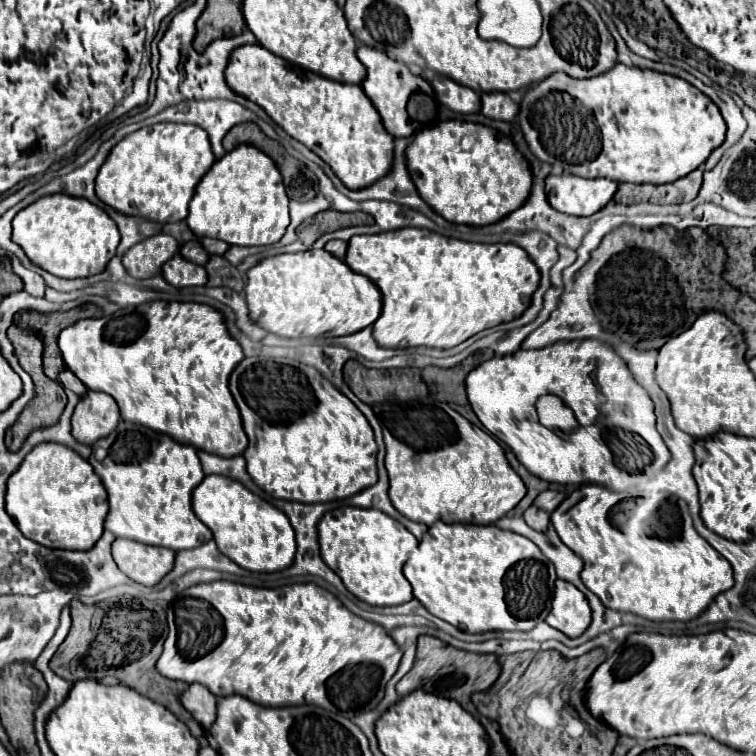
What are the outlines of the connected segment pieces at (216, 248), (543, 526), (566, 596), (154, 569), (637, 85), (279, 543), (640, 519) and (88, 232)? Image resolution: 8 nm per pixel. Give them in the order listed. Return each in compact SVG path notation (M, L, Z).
M204 237L204 239L200 239L200 243L206 247L206 251L210 251L210 253L214 253L214 255L224 255L226 251L228 251L228 243L224 243L224 241L220 241L220 239L210 239L210 237Z
M532 505L528 511L524 511L524 521L536 531L546 531L550 525L550 513Z
M558 579L552 597L552 611L546 617L546 623L568 637L580 637L588 629L590 617L592 611L584 593L572 583Z
M116 539L112 555L120 571L124 571L132 581L146 587L158 585L162 577L172 571L176 557L172 549L142 545L130 539Z
M618 63L616 67L612 67L610 71L590 77L590 79L570 79L568 75L562 73L554 73L550 77L546 77L542 83L538 83L536 87L532 87L530 91L526 91L522 103L520 103L520 115L518 115L522 133L532 149L532 153L544 161L550 163L554 167L562 167L564 173L568 175L578 175L578 177L606 177L606 179L614 179L616 183L670 183L676 181L680 177L686 177L688 173L692 173L694 169L698 169L708 157L710 153L722 145L724 135L726 135L726 123L720 115L720 109L716 107L716 103L706 97L702 91L698 91L696 87L692 87L690 83L686 83L680 77L674 75L666 75L666 73L656 73L650 69L630 69L622 63Z
M220 475L204 477L204 481L194 489L192 509L214 533L218 549L236 565L256 573L274 573L292 565L296 541L288 517L268 501L248 491L242 483Z
M584 485L552 513L552 525L562 543L584 559L584 585L614 611L634 613L650 621L690 621L698 617L718 593L734 585L732 565L698 535L688 503L668 493L638 497L638 507L634 507L634 499L624 499L622 493L614 493L602 485Z
M66 193L46 195L34 201L14 217L12 227L12 241L22 247L26 257L44 271L64 279L102 273L108 261L116 255L120 243L118 227L104 209Z

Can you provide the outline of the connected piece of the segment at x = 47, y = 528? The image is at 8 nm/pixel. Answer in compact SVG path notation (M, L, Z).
M42 443L26 455L18 471L10 477L6 511L24 537L48 549L88 551L102 537L108 495L90 463L76 451L58 443Z

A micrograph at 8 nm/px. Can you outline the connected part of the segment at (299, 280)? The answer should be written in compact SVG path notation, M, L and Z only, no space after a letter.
M308 249L302 253L284 253L266 257L248 271L246 299L250 317L266 331L280 337L320 337L320 335L350 335L330 331L362 331L380 317L382 295L378 287L364 275L354 273L344 261L336 259L324 249Z

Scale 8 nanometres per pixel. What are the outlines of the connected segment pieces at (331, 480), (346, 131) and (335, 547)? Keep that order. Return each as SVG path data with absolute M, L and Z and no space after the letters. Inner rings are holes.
M248 357L244 359L232 373L230 377L230 391L238 403L238 409L242 413L242 423L244 423L244 431L250 439L248 449L244 451L246 457L246 471L252 475L254 483L266 491L270 497L274 499L286 499L286 501L302 501L302 503L326 503L326 501L336 501L336 499L346 499L352 497L356 493L360 493L362 489L370 487L376 483L376 441L374 441L374 433L372 427L368 423L368 419L362 415L362 411L346 397L342 395L328 379L322 377L322 373L298 359L288 359L288 357Z
M262 45L238 47L226 69L228 85L258 103L290 137L304 143L332 167L348 189L364 189L390 173L394 163L394 137L384 129L380 113L360 85L330 81L304 73L266 51Z
M340 507L318 523L318 543L324 563L342 579L346 589L368 605L402 605L412 599L410 583L402 573L408 555L418 547L416 537L378 509Z

